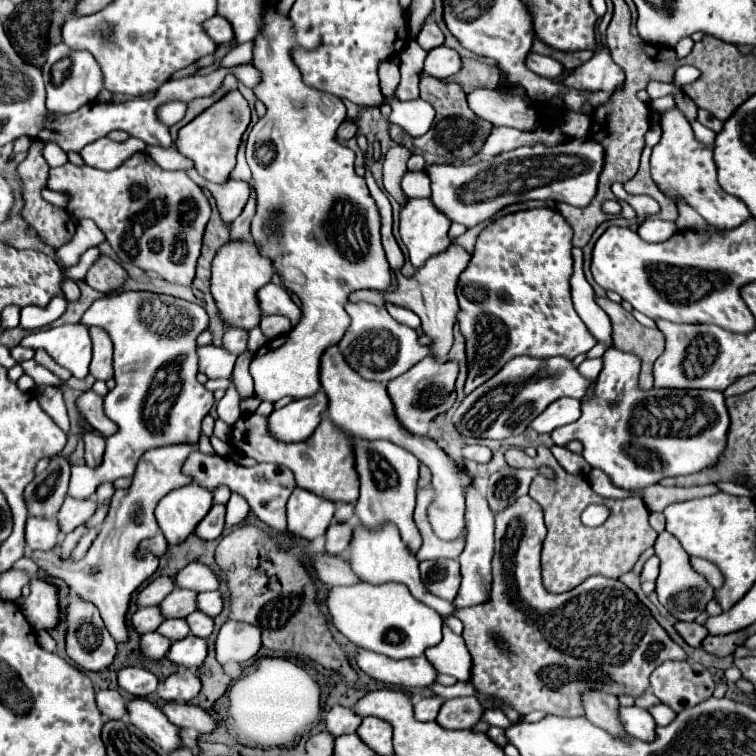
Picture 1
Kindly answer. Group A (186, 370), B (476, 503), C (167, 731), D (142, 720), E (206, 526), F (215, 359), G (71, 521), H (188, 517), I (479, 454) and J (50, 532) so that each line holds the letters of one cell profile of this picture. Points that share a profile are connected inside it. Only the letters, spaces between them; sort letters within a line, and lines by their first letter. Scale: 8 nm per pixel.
A
B
C D
E
F
G
H
I
J

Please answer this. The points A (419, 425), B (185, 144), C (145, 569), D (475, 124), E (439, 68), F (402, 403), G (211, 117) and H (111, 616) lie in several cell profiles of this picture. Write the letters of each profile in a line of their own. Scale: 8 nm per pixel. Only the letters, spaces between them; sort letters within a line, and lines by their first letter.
A F
B G
C H
D
E

